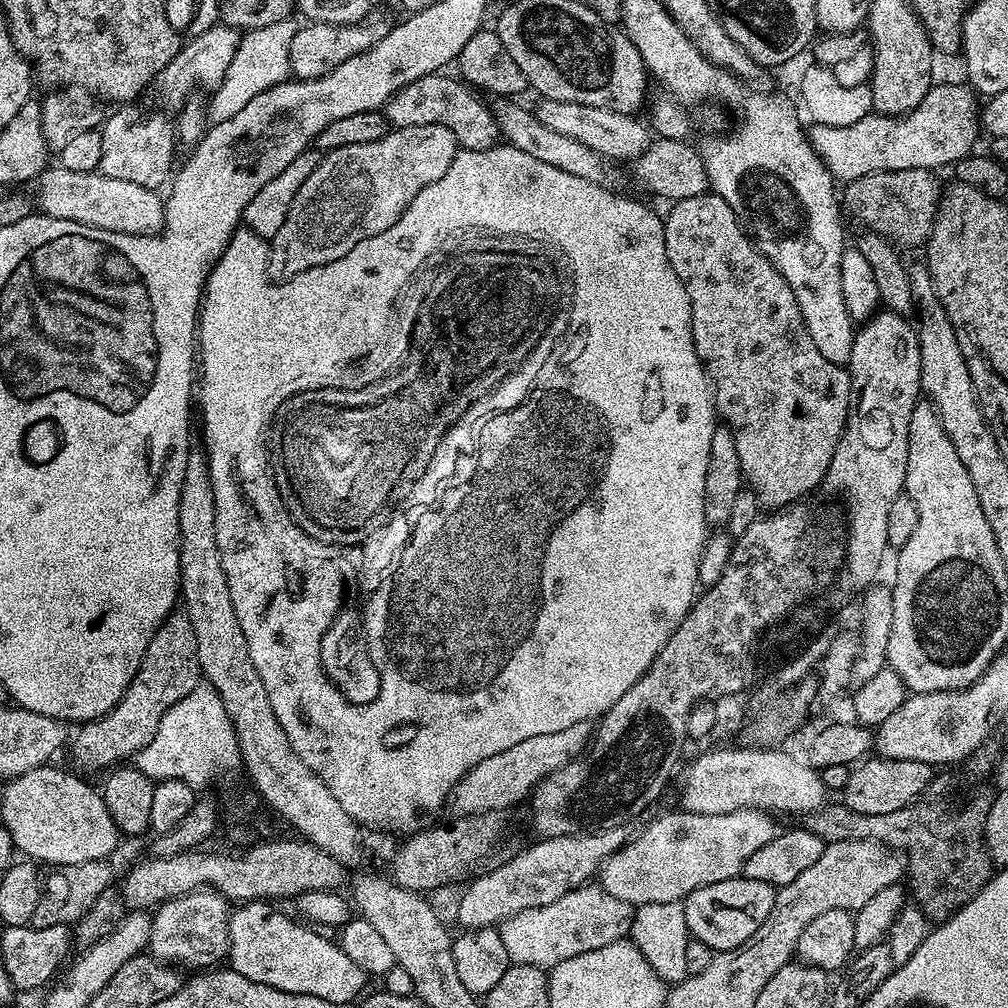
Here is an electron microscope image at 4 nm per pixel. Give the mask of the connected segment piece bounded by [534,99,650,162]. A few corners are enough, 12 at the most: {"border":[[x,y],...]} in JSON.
{"border":[[539,101],[542,126],[613,162],[637,160],[650,128],[635,115]]}

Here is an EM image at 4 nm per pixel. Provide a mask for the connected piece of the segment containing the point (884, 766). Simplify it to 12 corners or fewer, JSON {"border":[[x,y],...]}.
{"border":[[865,759],[848,773],[842,802],[890,814],[931,789],[933,765]]}

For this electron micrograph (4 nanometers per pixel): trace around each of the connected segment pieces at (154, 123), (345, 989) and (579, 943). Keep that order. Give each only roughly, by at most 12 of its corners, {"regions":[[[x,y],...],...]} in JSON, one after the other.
{"regions":[[[132,107],[99,129],[98,172],[160,190],[177,163],[173,121]],[[259,899],[233,911],[231,971],[338,1006],[366,973]],[[575,888],[499,925],[512,964],[551,970],[627,937],[633,905]]]}

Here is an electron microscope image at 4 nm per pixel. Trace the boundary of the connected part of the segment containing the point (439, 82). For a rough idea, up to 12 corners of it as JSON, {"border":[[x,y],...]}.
{"border":[[455,75],[390,97],[392,128],[446,126],[469,152],[497,147],[491,107]]}

